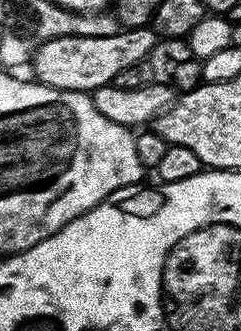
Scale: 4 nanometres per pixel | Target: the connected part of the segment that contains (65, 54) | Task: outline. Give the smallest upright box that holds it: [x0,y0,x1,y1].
[30,27,157,94]

